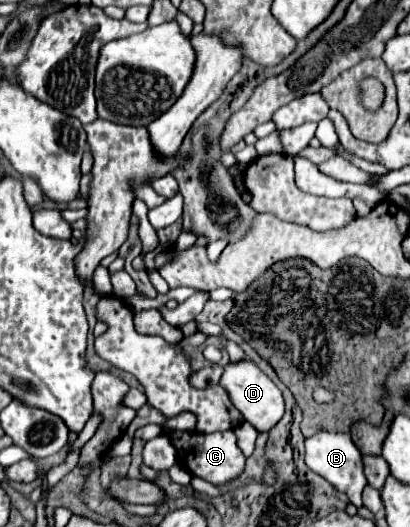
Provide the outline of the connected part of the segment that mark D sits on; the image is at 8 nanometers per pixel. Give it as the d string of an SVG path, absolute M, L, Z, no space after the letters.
M253 361L229 363L221 377L221 385L227 389L233 405L241 411L243 419L251 423L259 433L269 433L285 413L285 401L277 385L259 369Z

